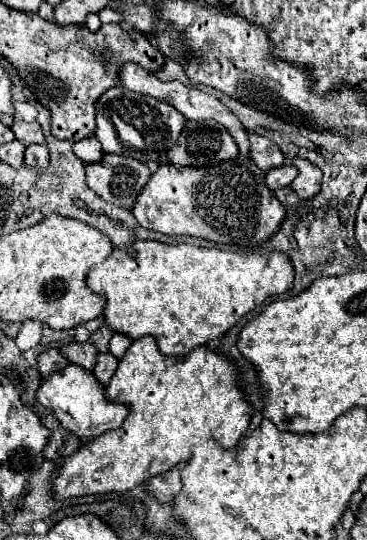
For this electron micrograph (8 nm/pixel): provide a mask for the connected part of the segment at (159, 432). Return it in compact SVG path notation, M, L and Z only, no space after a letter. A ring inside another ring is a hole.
M152 336L132 342L118 362L104 396L126 404L128 416L118 430L104 432L82 444L80 450L60 464L58 478L52 484L54 500L132 490L172 466L186 462L194 444L202 442L202 438L212 438L220 446L232 448L252 418L252 406L244 400L236 366L224 354L202 346L186 356L168 358L160 354Z

